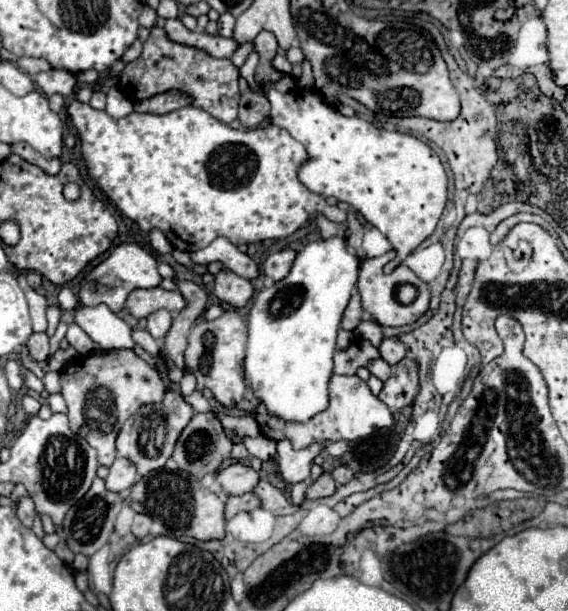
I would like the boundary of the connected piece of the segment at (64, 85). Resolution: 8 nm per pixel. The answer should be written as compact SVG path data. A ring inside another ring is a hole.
M51 69L51 71L37 73L37 75L35 75L35 83L37 83L37 87L39 87L47 97L51 97L51 95L55 95L55 93L69 97L69 95L73 95L73 91L75 91L77 79L75 79L75 75L69 73L69 71Z

